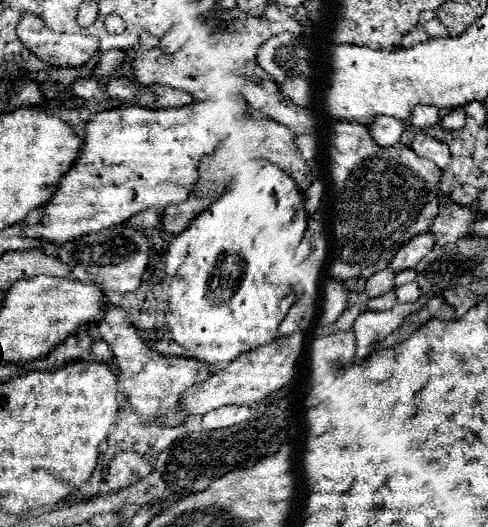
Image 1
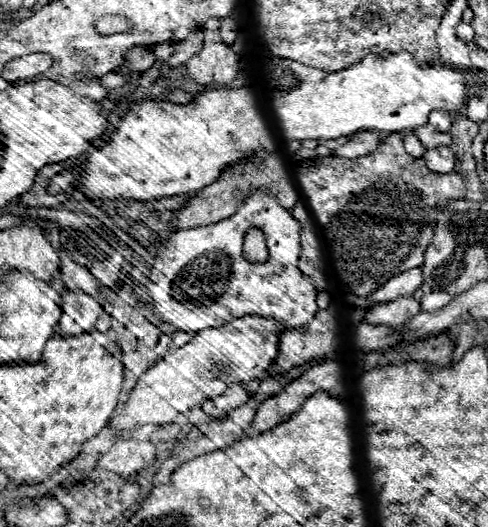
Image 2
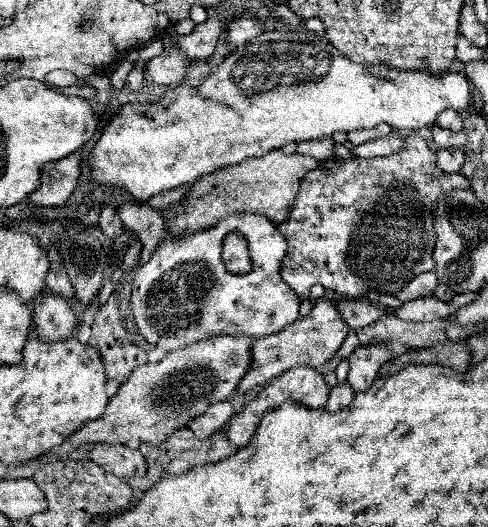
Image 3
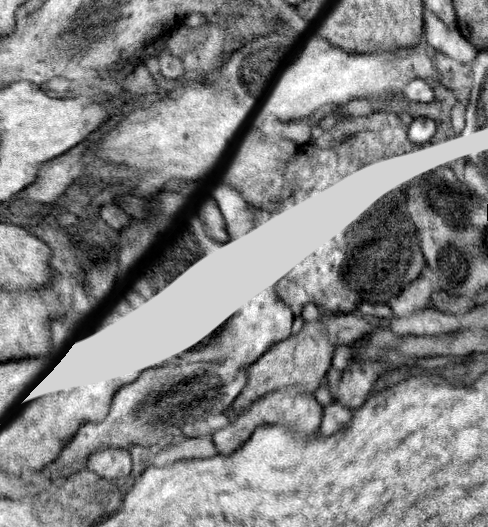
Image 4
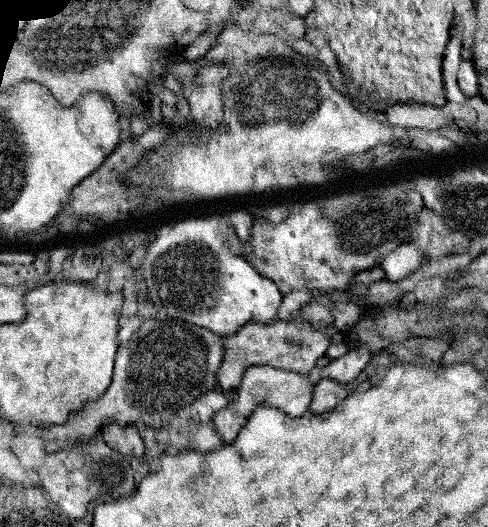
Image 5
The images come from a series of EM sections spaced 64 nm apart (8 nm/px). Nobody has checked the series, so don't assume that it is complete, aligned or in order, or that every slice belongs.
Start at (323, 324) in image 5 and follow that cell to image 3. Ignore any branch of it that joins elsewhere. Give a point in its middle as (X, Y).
(357, 314)

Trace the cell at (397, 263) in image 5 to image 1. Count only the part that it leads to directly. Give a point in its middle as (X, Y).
(409, 256)

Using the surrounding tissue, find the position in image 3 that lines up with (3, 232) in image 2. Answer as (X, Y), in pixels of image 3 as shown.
(0, 238)

